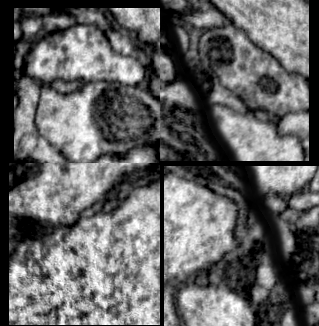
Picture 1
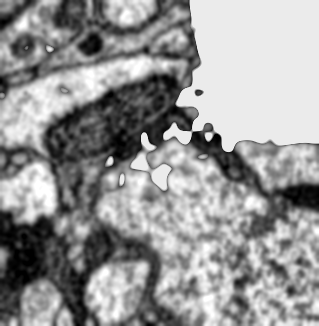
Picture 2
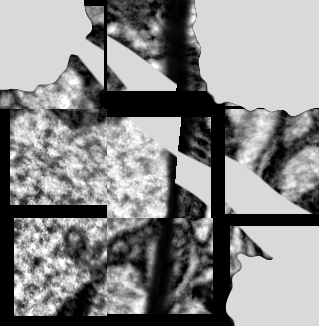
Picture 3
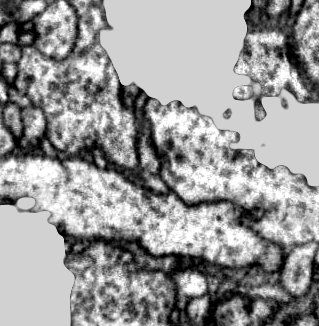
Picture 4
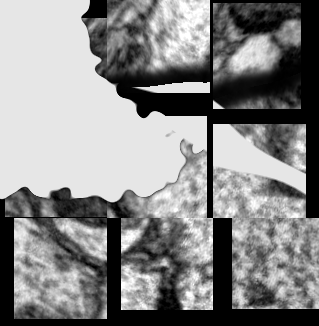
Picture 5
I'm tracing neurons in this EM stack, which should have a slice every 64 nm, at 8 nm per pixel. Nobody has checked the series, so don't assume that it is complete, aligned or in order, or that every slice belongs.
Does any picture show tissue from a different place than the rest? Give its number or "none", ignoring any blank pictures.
4

